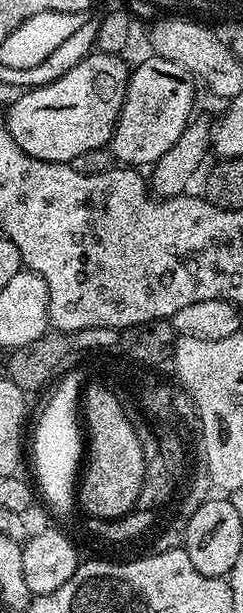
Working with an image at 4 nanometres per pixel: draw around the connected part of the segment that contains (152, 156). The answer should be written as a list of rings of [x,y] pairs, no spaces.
[[[154,56],[148,58],[146,62],[141,62],[137,67],[135,65],[132,67],[129,83],[125,89],[121,115],[117,121],[117,127],[113,129],[112,157],[116,161],[118,158],[121,161],[118,163],[129,168],[152,166],[153,163],[159,160],[159,156],[163,156],[163,152],[167,152],[167,148],[171,148],[171,144],[175,144],[175,140],[179,140],[179,136],[194,117],[193,84],[195,82],[190,73],[179,64],[172,63],[171,60]]]

